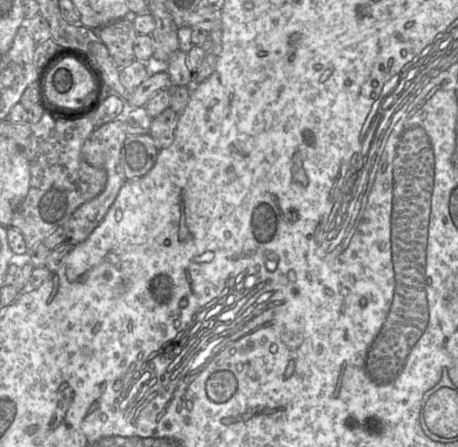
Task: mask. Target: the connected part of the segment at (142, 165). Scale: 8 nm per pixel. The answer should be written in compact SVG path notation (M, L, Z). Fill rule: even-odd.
M150 134L127 136L121 149L126 180L146 175L156 163L158 153L159 150Z

